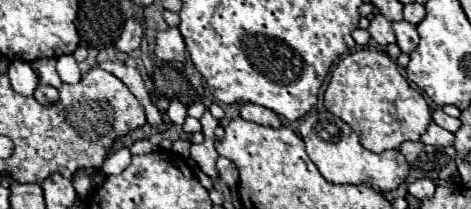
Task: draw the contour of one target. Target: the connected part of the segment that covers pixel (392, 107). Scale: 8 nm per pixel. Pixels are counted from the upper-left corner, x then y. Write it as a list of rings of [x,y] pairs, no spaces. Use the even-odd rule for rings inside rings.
[[[356,49],[340,59],[324,93],[330,113],[344,119],[372,153],[398,149],[404,141],[418,141],[432,123],[432,111],[418,89],[400,75],[398,65],[378,49]]]

